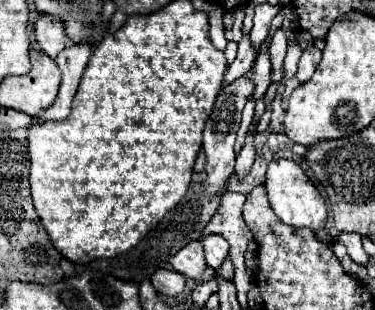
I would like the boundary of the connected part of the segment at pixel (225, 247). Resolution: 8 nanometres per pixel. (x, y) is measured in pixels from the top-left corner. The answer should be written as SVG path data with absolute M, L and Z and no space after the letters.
M207 235L201 239L201 243L205 247L207 265L213 269L219 269L229 253L229 243L221 235Z

